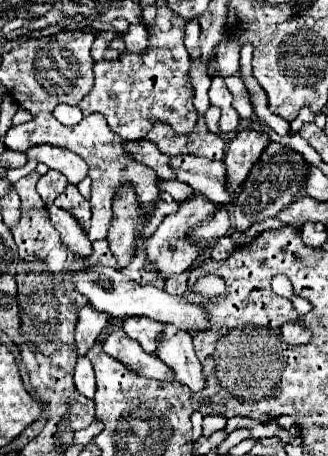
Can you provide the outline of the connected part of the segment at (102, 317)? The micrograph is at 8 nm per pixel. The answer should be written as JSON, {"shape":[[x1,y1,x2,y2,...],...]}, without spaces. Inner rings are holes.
{"shape":[[84,305,78,313,78,323,76,323,76,351,78,355,84,355,100,335,102,327,110,321,108,313,96,311,92,305]]}

